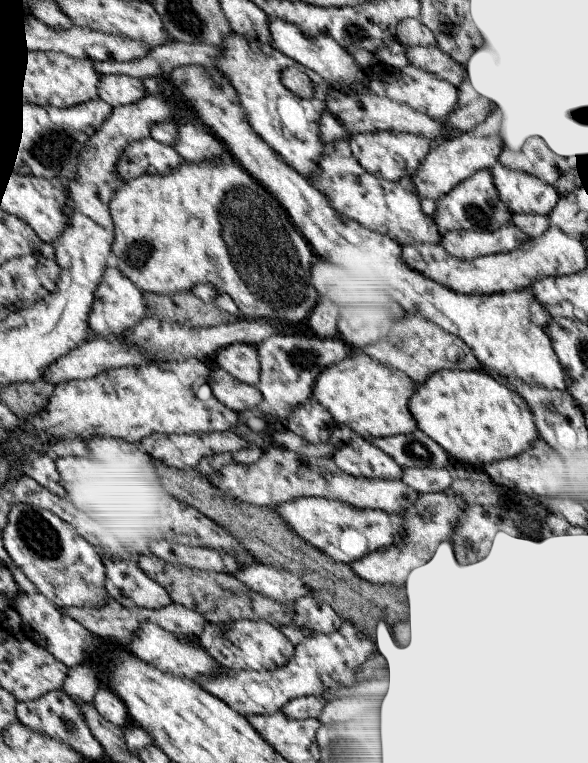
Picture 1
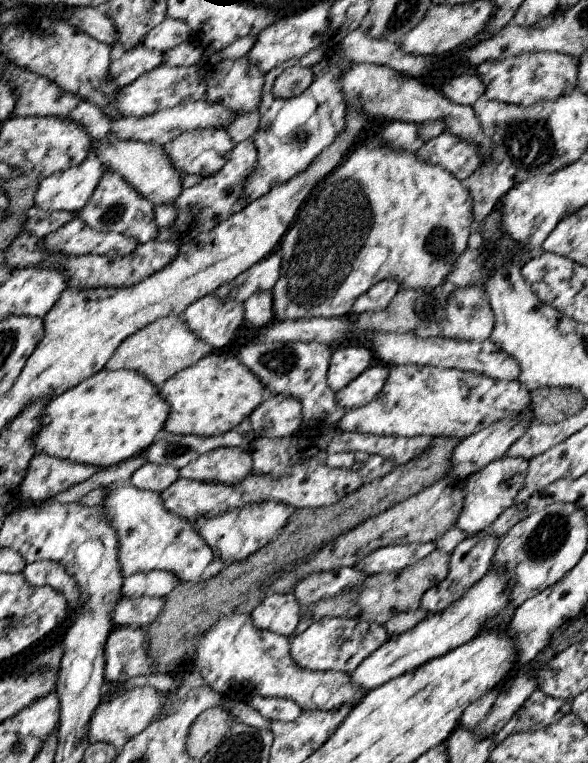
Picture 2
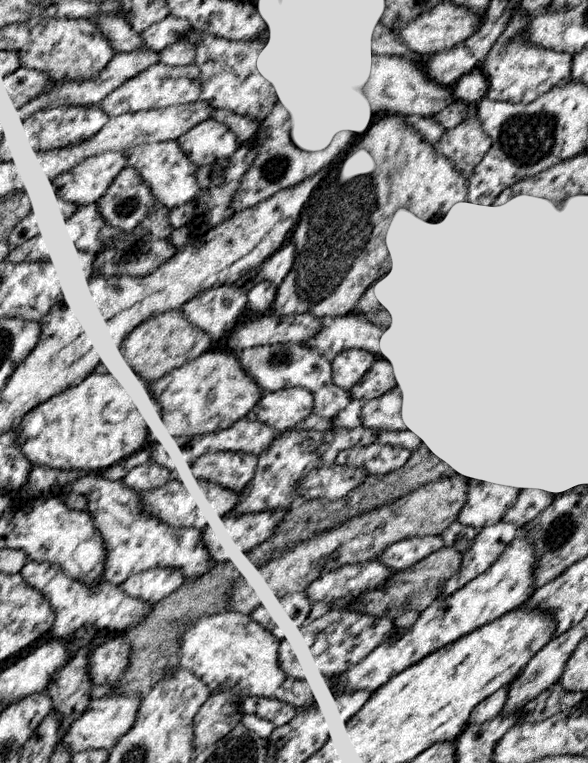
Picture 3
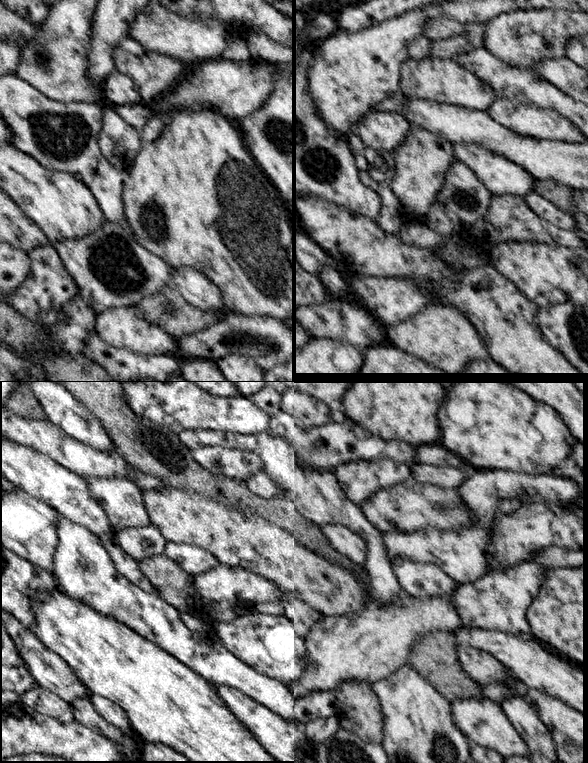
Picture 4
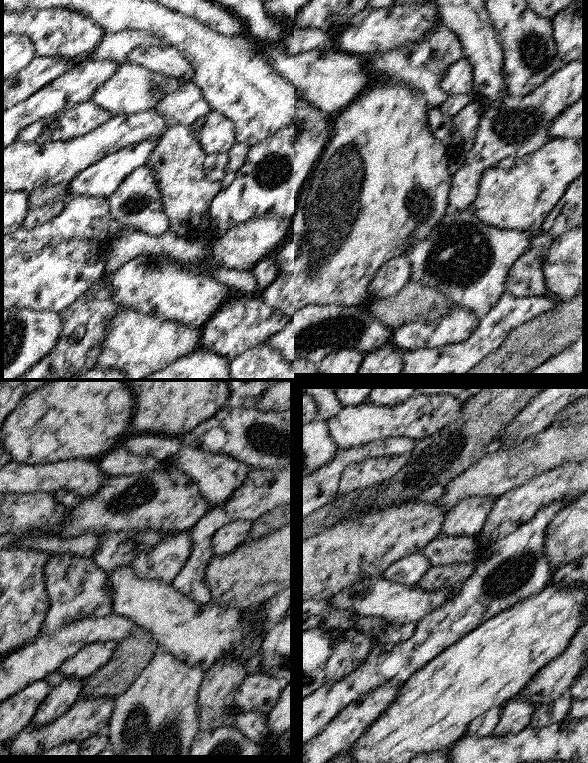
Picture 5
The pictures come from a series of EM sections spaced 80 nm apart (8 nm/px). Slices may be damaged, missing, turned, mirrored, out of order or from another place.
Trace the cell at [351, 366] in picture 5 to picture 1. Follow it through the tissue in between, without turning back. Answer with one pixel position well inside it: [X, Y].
[242, 361]

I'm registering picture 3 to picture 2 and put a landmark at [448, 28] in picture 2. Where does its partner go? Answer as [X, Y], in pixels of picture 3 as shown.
[457, 24]

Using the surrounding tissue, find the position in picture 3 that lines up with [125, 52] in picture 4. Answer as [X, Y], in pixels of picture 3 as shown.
[467, 49]

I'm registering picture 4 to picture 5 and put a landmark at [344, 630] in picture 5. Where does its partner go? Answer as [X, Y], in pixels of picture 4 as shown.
[253, 621]

